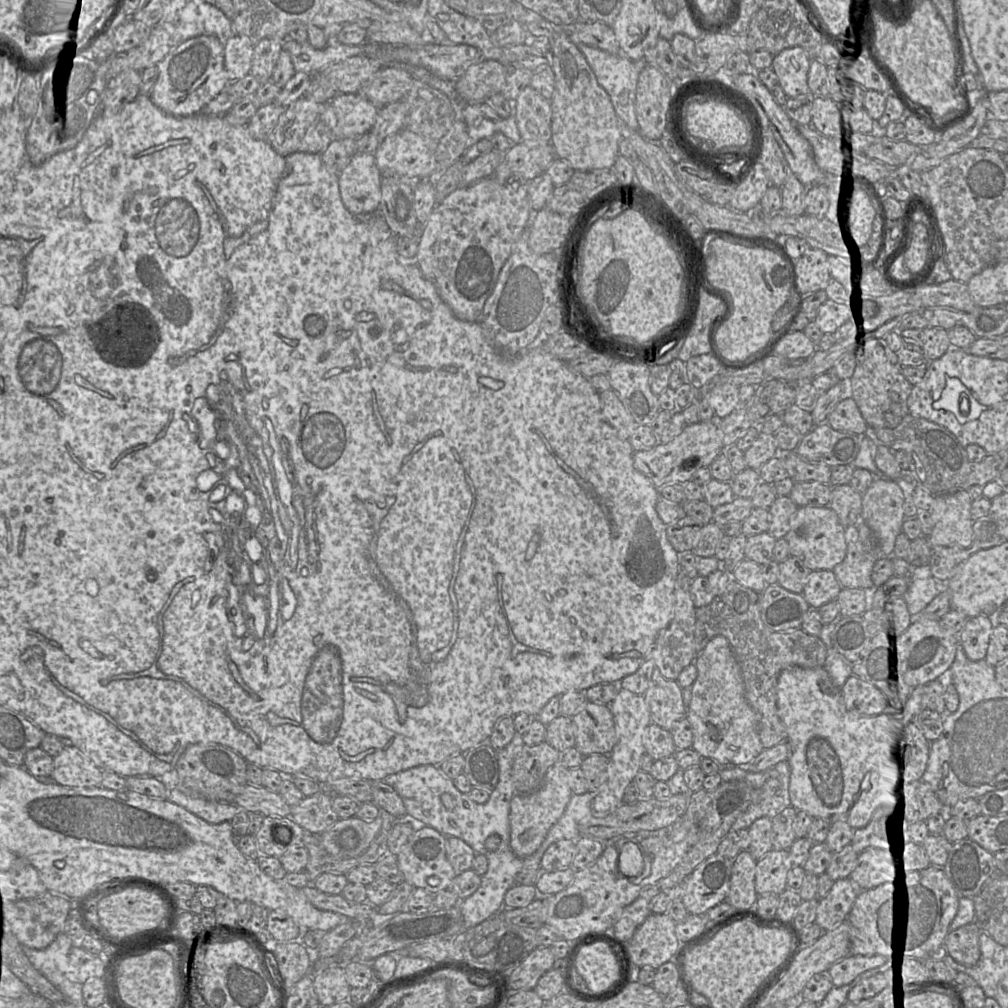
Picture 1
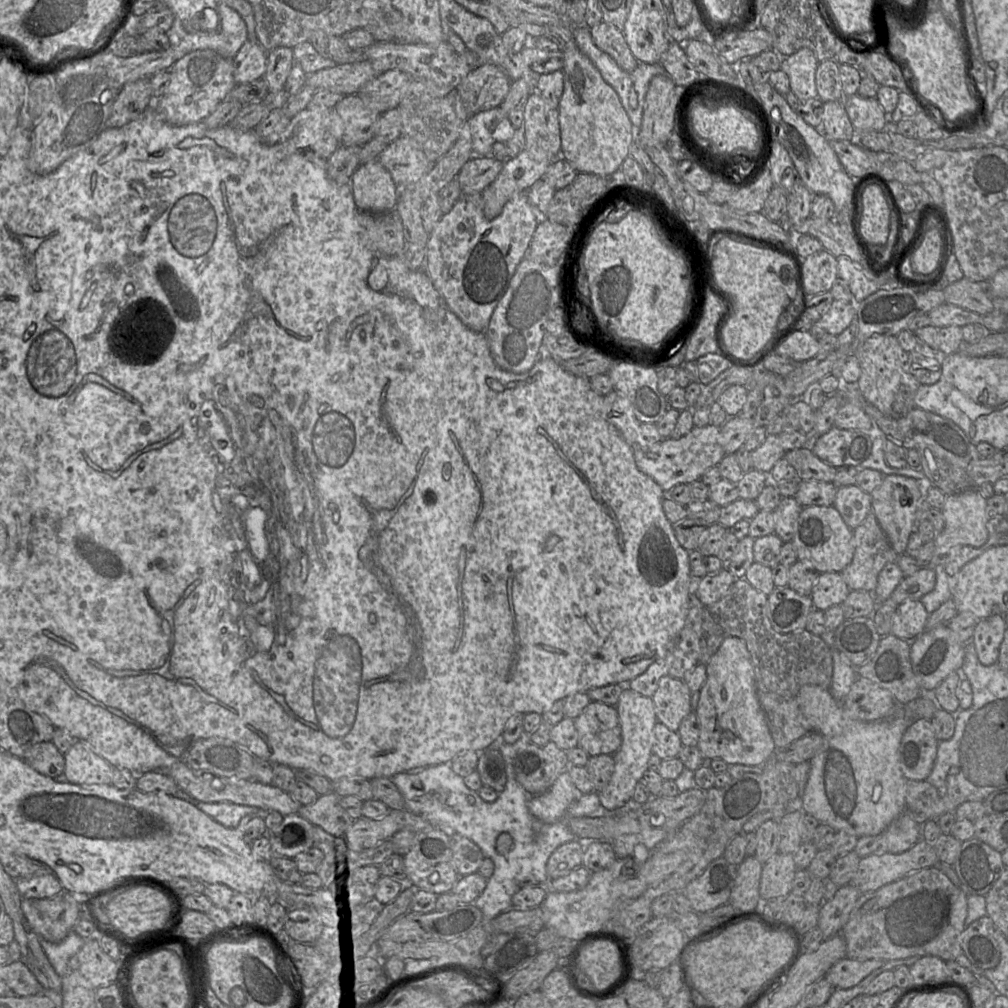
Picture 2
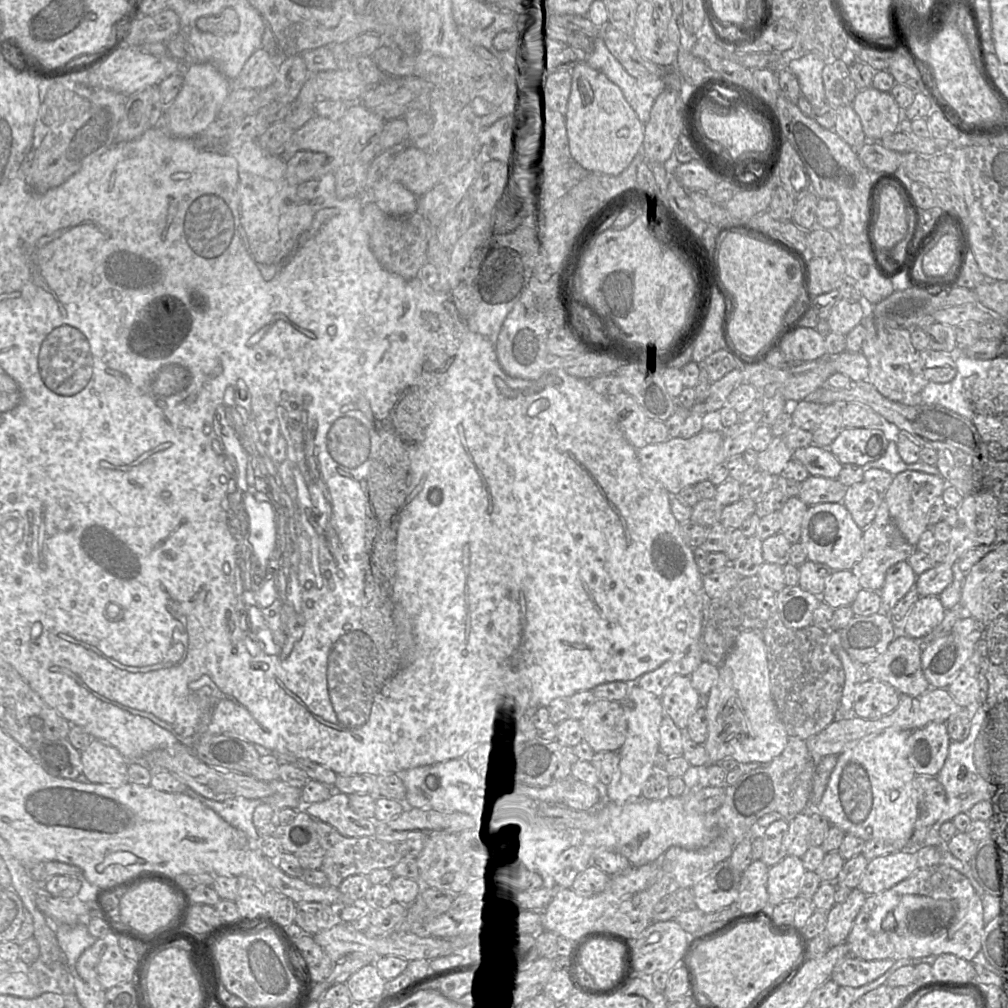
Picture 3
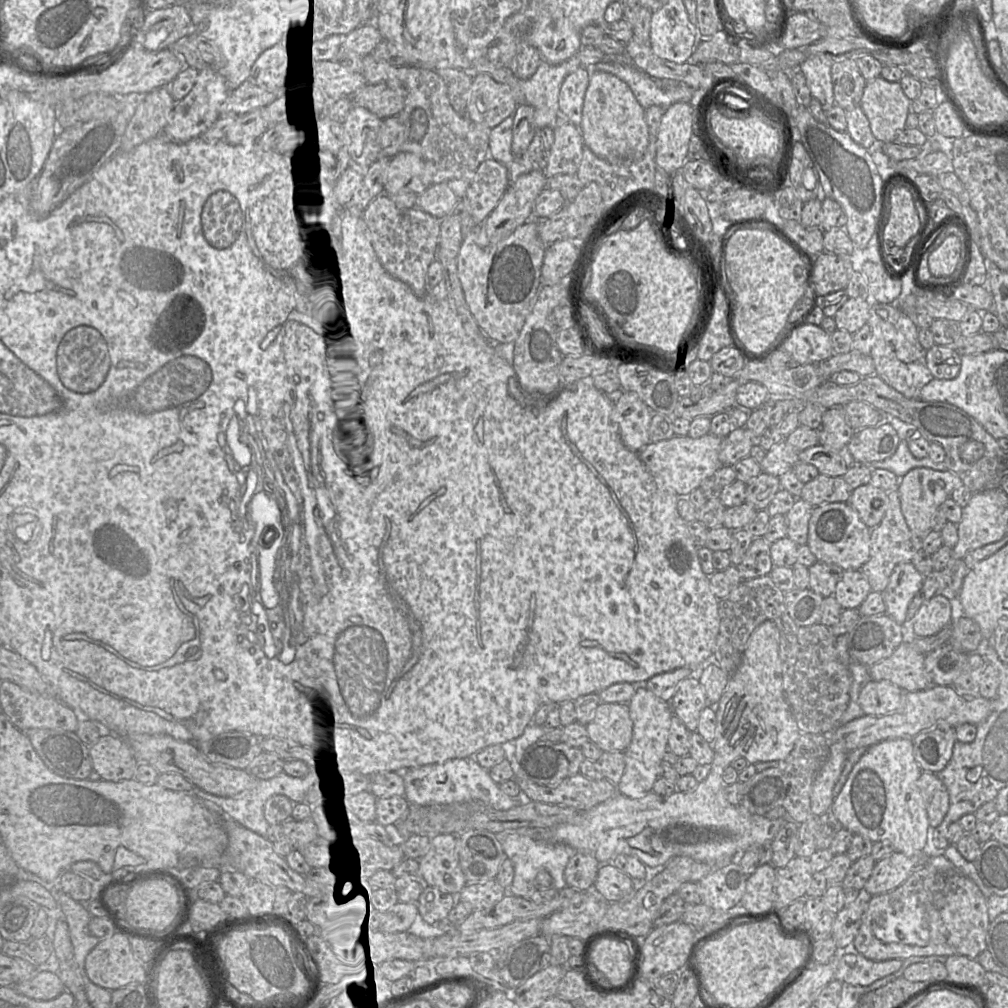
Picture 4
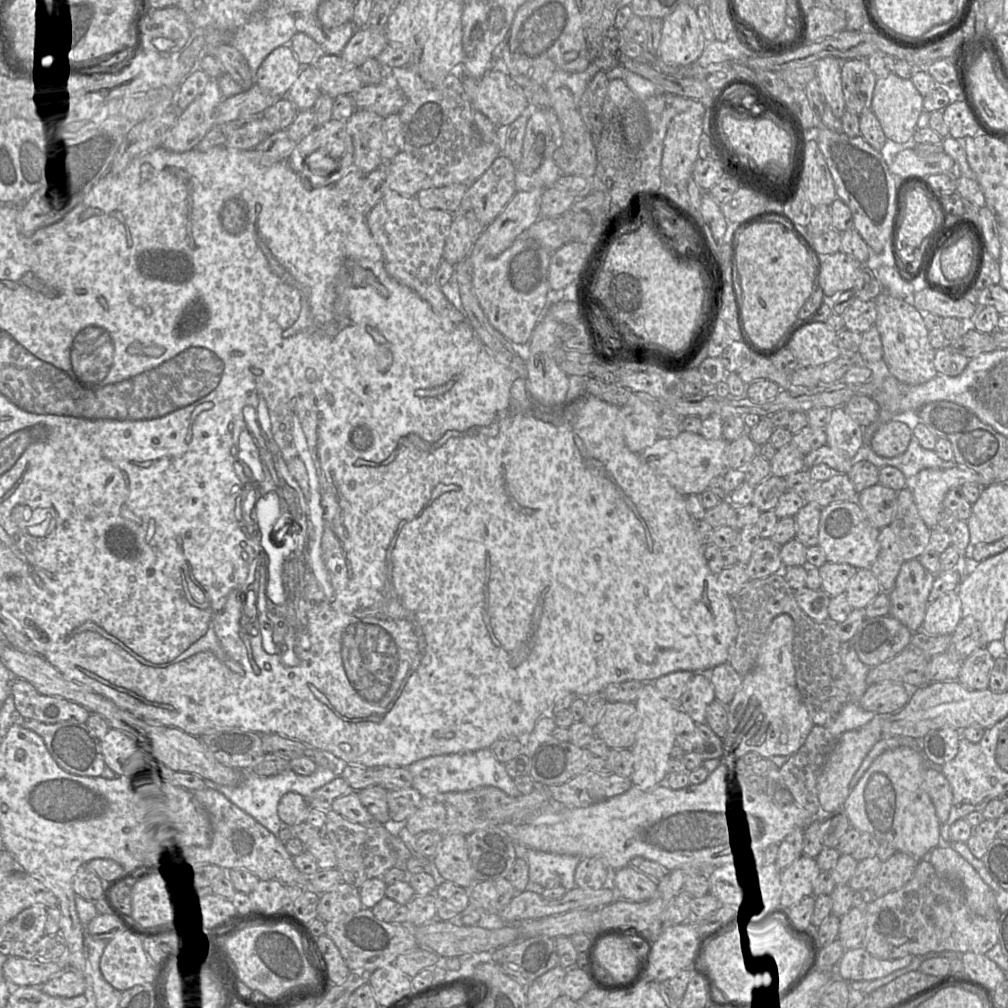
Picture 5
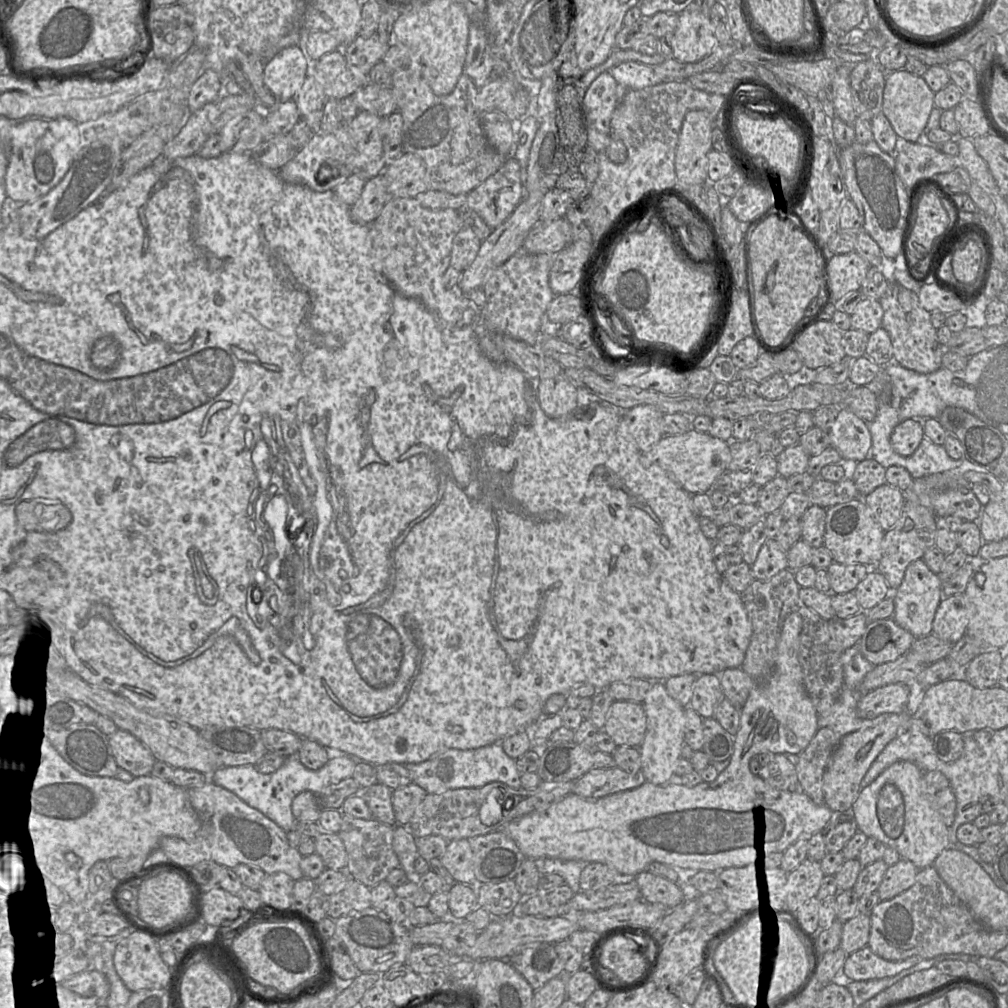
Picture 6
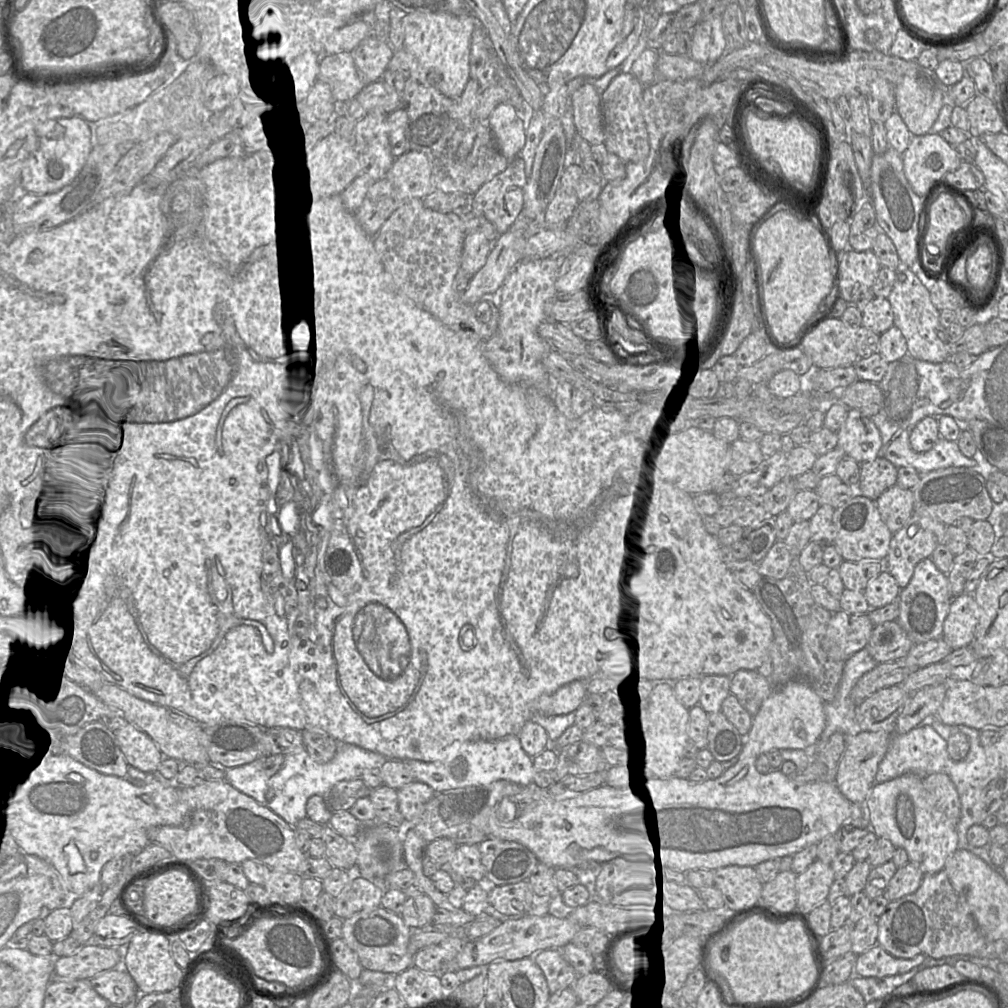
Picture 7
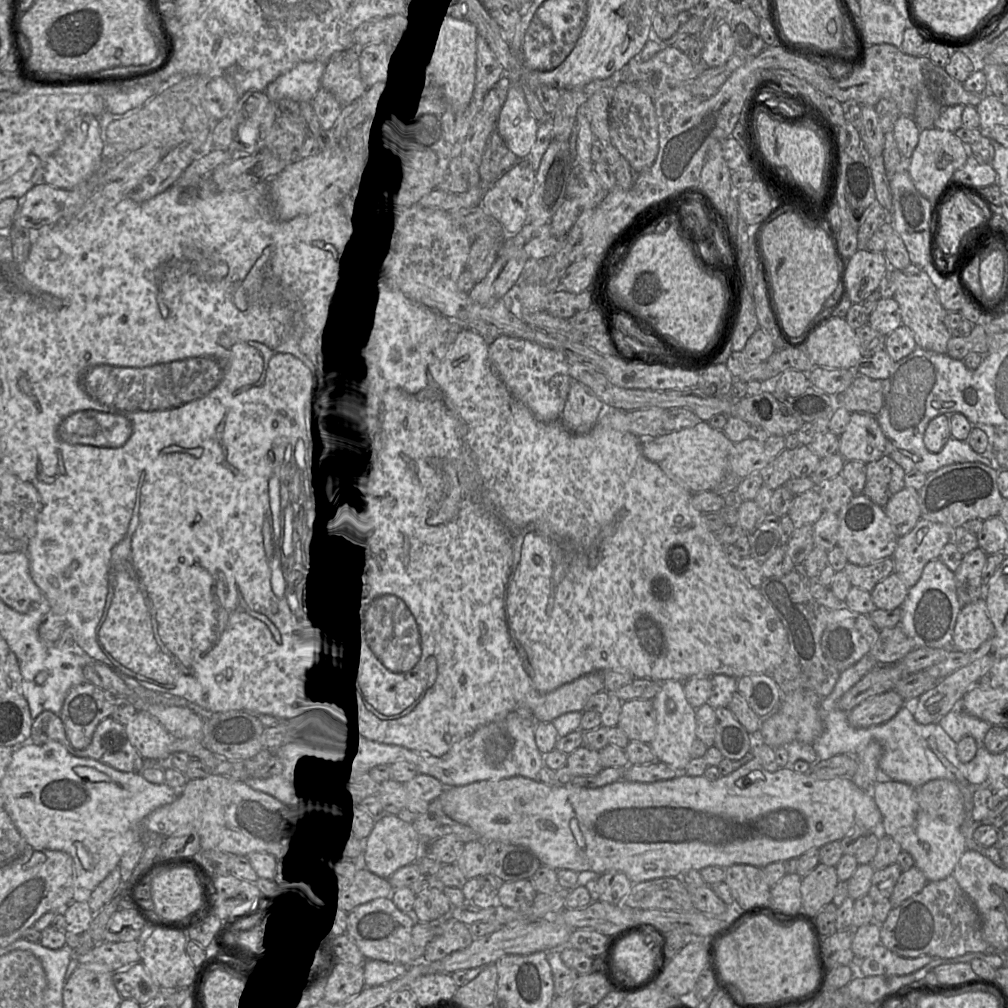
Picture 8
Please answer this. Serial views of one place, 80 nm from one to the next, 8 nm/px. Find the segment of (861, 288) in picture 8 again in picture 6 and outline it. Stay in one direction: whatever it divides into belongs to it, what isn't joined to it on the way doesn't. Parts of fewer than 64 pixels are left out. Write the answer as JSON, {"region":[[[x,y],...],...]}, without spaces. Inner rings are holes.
{"region":[[[855,251],[830,255],[827,264],[827,277],[831,289],[830,303],[835,303],[849,292],[860,290],[869,268],[869,263]]]}

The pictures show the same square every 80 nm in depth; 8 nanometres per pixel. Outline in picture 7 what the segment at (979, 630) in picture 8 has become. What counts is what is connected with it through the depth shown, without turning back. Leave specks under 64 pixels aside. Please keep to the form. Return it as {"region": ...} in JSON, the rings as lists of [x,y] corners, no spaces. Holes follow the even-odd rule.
{"region":[[[973,595],[953,598],[944,621],[941,639],[952,650],[970,645],[978,619],[979,608]]]}

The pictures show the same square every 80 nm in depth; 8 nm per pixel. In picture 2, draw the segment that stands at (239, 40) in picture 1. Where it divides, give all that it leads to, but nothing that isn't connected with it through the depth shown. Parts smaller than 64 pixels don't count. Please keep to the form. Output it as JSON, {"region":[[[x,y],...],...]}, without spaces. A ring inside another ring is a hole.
{"region":[[[245,42],[232,59],[234,82],[244,84],[262,79],[267,68],[267,53],[253,42]]]}

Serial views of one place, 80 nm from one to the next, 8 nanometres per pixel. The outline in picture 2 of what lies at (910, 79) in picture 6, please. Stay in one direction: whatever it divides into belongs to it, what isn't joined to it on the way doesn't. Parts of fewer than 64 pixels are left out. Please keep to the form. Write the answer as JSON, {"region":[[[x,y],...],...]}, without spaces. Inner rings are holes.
{"region":[[[854,94],[841,100],[855,130],[881,131],[892,129],[896,123],[889,122],[886,114],[876,97],[861,97]]]}

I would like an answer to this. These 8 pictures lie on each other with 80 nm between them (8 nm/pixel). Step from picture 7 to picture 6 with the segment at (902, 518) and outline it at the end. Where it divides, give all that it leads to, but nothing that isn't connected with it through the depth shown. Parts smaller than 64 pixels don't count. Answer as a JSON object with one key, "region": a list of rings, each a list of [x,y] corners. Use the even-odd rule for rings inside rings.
{"region":[[[884,484],[862,499],[871,509],[875,520],[886,532],[894,527],[901,516],[904,492],[896,487]]]}

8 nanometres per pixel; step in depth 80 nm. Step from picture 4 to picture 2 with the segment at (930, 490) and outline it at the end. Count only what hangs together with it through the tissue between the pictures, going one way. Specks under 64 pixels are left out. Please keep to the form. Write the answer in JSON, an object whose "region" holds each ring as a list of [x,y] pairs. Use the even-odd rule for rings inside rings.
{"region":[[[889,474],[884,476],[882,482],[870,493],[871,512],[887,535],[893,549],[899,555],[905,554],[909,537],[915,531],[915,524],[918,522],[918,510],[925,501],[928,484],[927,478],[915,479]]]}

